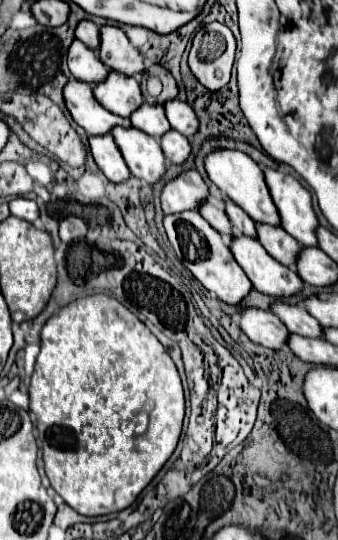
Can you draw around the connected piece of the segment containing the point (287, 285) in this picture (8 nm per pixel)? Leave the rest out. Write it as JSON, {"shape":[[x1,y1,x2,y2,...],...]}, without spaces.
{"shape":[[242,234,234,236,230,242,230,252,256,290,274,298,282,298,292,296,302,288,298,274,284,264,278,264,256,238]]}

